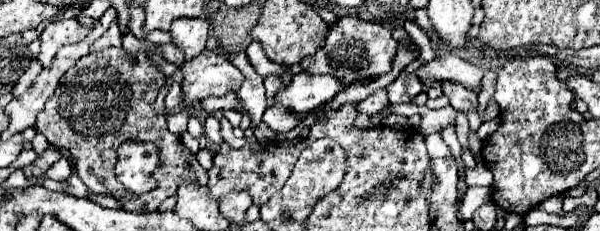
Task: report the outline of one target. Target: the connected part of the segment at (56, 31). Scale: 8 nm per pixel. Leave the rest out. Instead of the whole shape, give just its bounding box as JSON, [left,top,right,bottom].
[38,19,94,67]

